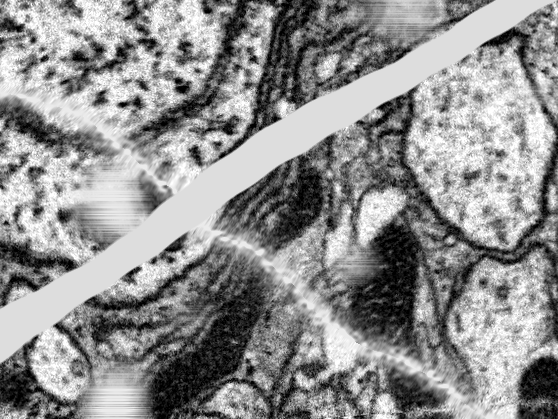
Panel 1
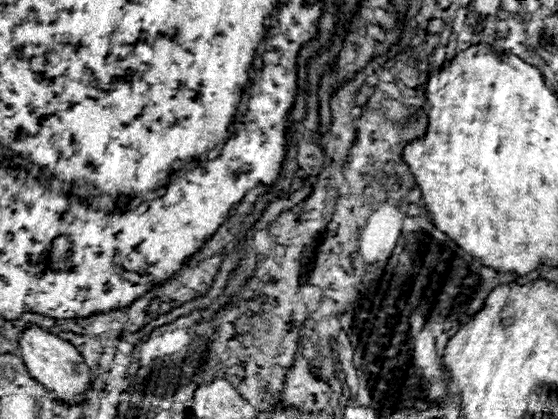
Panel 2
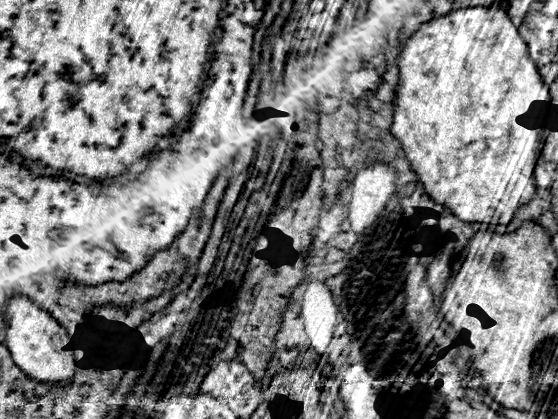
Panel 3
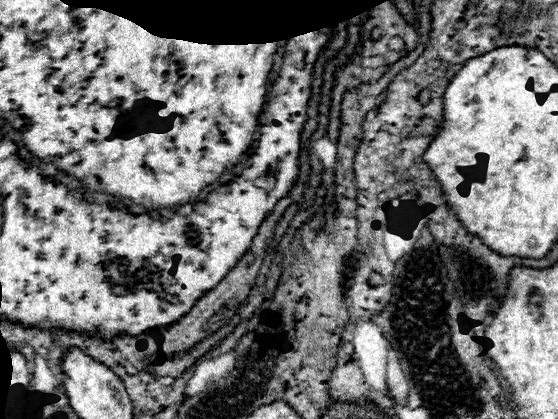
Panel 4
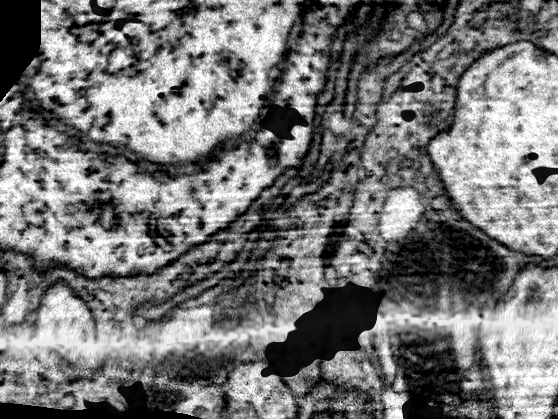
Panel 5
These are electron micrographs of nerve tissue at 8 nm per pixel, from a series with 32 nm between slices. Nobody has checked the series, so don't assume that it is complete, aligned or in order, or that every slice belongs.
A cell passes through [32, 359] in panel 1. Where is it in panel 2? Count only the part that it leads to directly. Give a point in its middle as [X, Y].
[54, 361]

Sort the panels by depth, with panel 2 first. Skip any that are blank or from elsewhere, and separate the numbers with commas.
2, 5, 4, 3, 1

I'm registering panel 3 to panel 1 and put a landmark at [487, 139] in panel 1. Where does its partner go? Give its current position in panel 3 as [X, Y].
[473, 108]

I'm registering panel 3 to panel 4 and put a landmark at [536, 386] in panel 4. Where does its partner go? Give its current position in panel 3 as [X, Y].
[495, 355]

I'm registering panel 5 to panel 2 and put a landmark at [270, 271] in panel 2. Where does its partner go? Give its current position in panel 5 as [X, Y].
[293, 254]

